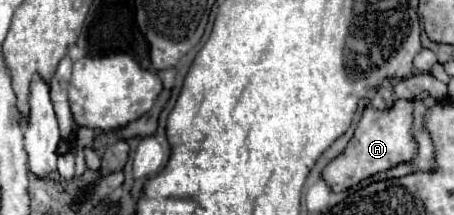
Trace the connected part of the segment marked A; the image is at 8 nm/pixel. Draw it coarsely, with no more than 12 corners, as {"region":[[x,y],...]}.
{"region":[[412,102],[366,108],[322,170],[342,192],[416,156]]}

